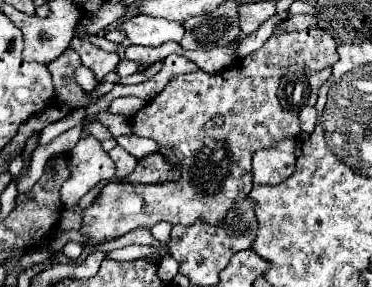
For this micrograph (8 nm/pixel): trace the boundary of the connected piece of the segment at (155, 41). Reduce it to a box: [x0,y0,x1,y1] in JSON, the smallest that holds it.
[123,16,185,46]

